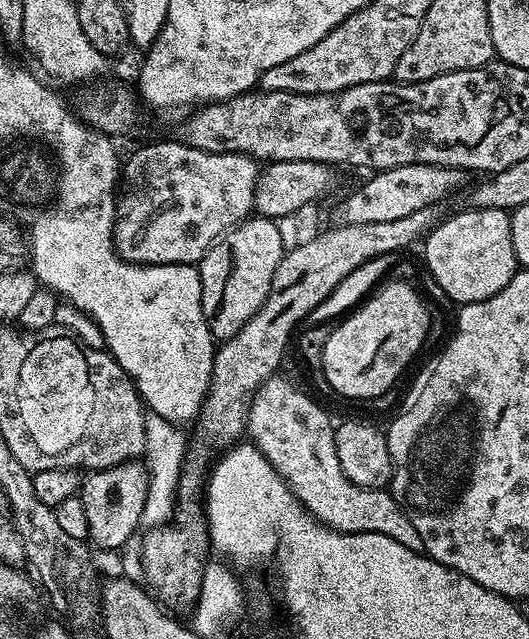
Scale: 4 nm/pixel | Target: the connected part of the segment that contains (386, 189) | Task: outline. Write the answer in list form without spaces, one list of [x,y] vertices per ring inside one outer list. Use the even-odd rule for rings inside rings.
[[[402,165],[394,169],[377,171],[352,192],[340,207],[344,223],[369,223],[370,221],[398,221],[398,217],[410,217],[418,209],[426,209],[444,201],[451,191],[463,185],[466,172],[460,167],[438,165]]]

